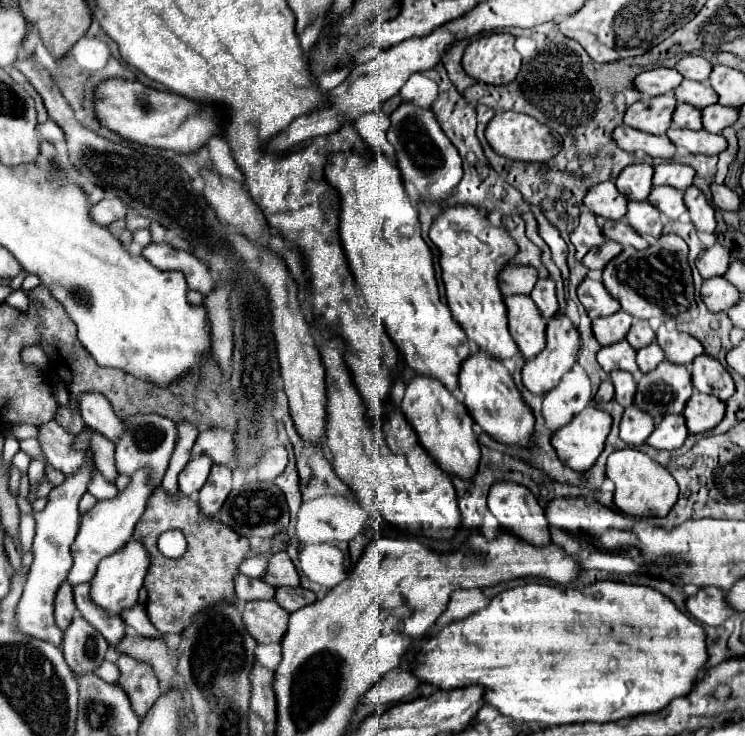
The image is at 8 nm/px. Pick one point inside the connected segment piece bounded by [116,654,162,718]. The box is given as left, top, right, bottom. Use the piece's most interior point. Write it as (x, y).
(138, 679)

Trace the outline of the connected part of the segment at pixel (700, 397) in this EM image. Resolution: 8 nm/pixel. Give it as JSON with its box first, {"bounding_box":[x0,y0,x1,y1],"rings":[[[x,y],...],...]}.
{"bounding_box":[684,394,726,434],"rings":[[[692,394],[686,404],[684,418],[690,434],[704,434],[722,422],[726,410],[726,402],[712,398],[710,394]]]}

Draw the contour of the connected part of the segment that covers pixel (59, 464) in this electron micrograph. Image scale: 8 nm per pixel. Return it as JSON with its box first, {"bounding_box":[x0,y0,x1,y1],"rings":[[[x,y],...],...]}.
{"bounding_box":[38,420,84,474],"rings":[[[56,420],[38,426],[38,442],[46,462],[64,474],[74,474],[84,460],[84,452],[72,448],[72,438]]]}

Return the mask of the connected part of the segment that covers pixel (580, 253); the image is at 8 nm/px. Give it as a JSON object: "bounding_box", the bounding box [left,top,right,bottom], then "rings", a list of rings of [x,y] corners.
{"bounding_box":[570,210,606,260],"rings":[[[582,210],[578,226],[570,232],[570,240],[576,246],[576,260],[582,260],[588,250],[602,246],[606,238],[600,226],[596,224],[596,214],[592,214],[590,210]]]}

